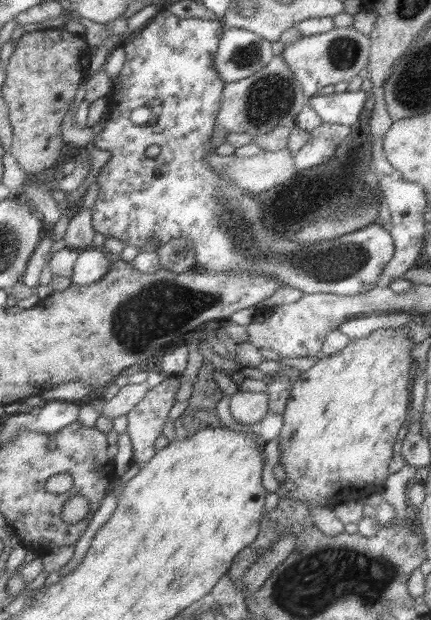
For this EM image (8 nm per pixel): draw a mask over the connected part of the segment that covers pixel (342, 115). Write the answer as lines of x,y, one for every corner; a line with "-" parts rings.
362,90
353,92
332,93
328,95
314,94
306,102
316,114
330,124
351,126
358,120
358,114
368,93

